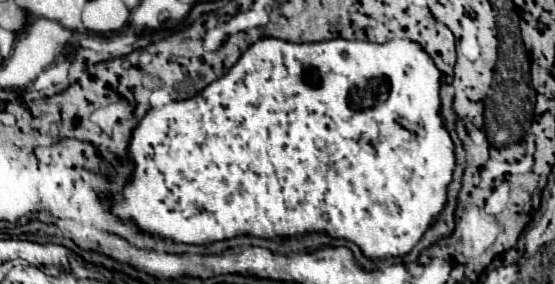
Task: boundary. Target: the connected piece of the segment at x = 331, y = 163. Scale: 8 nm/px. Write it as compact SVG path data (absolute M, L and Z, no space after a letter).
M260 39L240 61L216 83L210 83L194 99L172 101L162 109L150 109L132 133L130 155L136 163L134 181L124 187L112 201L112 213L120 219L134 219L140 229L180 243L212 243L236 235L286 237L306 231L324 231L332 237L354 241L368 257L400 257L422 239L434 217L446 203L446 187L454 171L454 143L446 133L440 117L440 73L434 69L428 53L412 41L390 41L384 45L370 41L330 39L322 43L290 43L282 39Z

